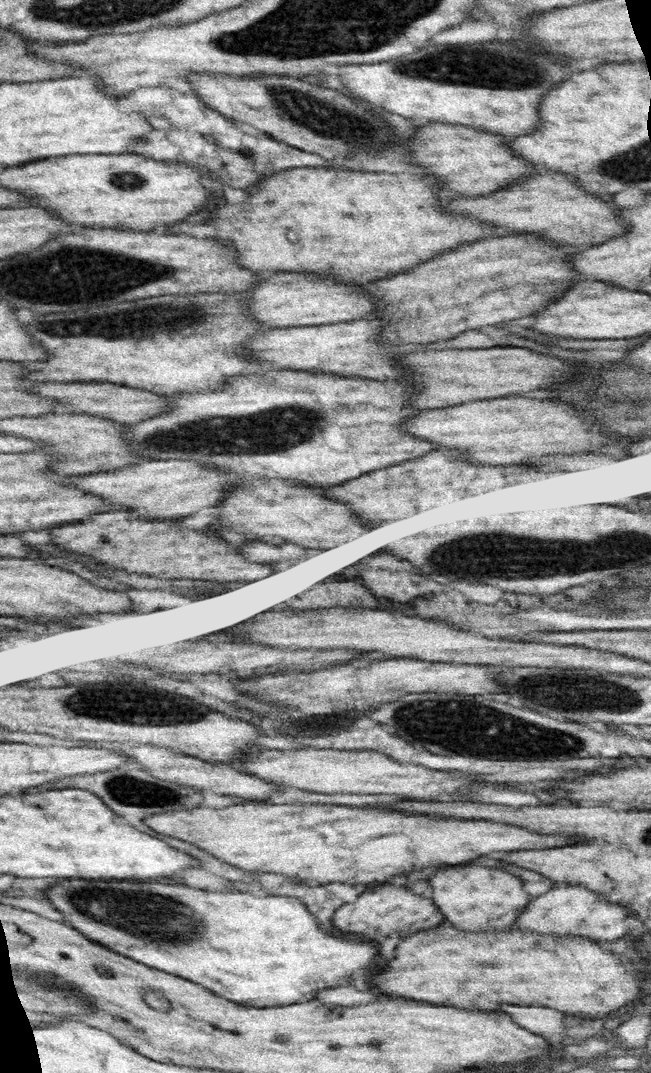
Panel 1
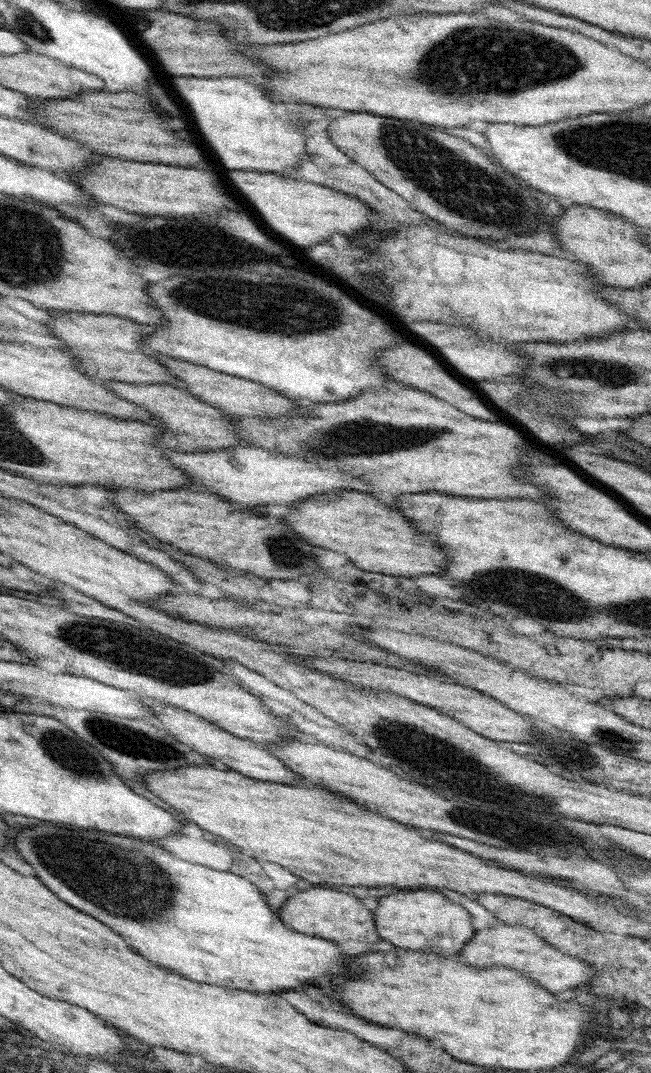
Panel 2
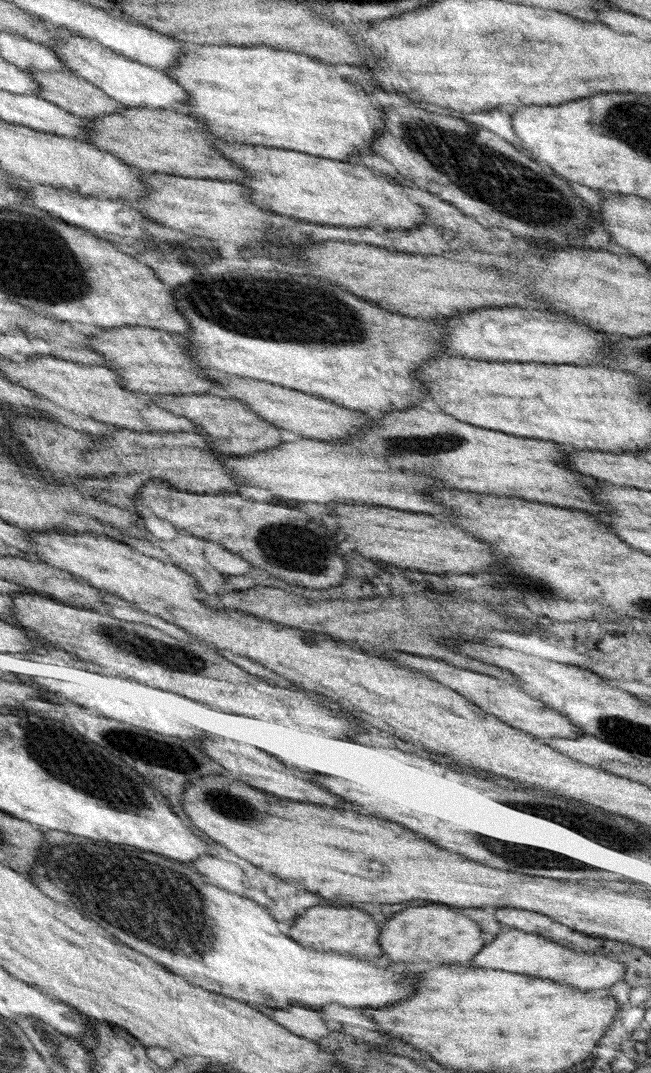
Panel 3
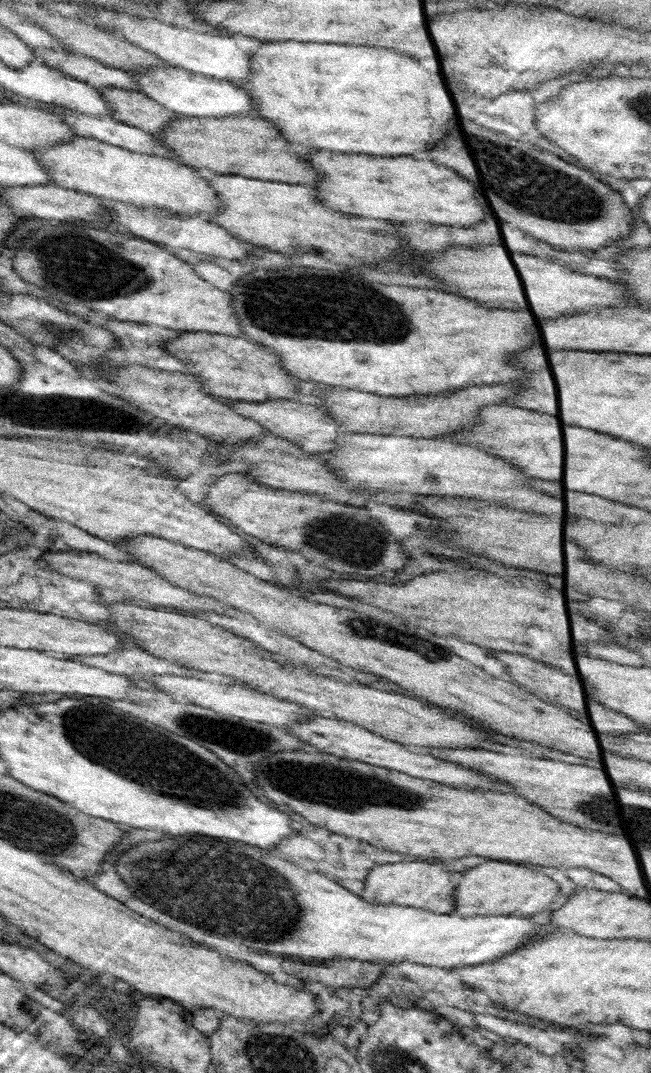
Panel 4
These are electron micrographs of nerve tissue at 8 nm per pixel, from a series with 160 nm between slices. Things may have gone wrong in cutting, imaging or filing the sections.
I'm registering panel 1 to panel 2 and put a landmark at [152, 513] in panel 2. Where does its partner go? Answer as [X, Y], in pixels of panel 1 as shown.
[124, 536]

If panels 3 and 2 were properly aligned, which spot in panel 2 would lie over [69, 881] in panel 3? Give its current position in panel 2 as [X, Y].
[72, 876]

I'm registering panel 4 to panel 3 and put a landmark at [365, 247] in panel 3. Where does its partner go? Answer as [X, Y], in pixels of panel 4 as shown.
[393, 236]

